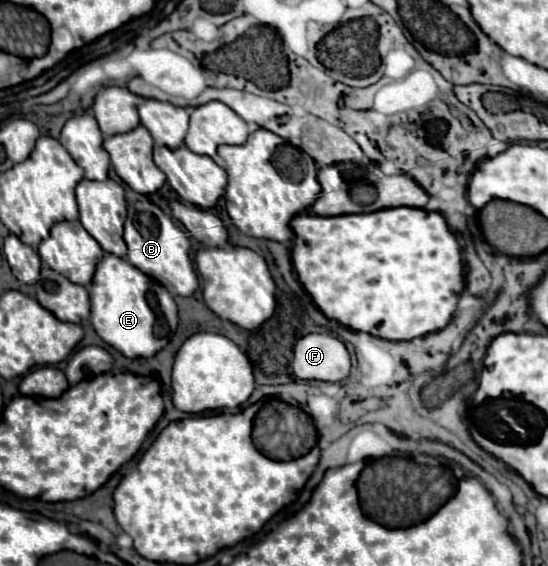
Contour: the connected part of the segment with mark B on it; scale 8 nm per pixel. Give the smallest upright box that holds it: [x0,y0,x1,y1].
[124,191,198,297]

